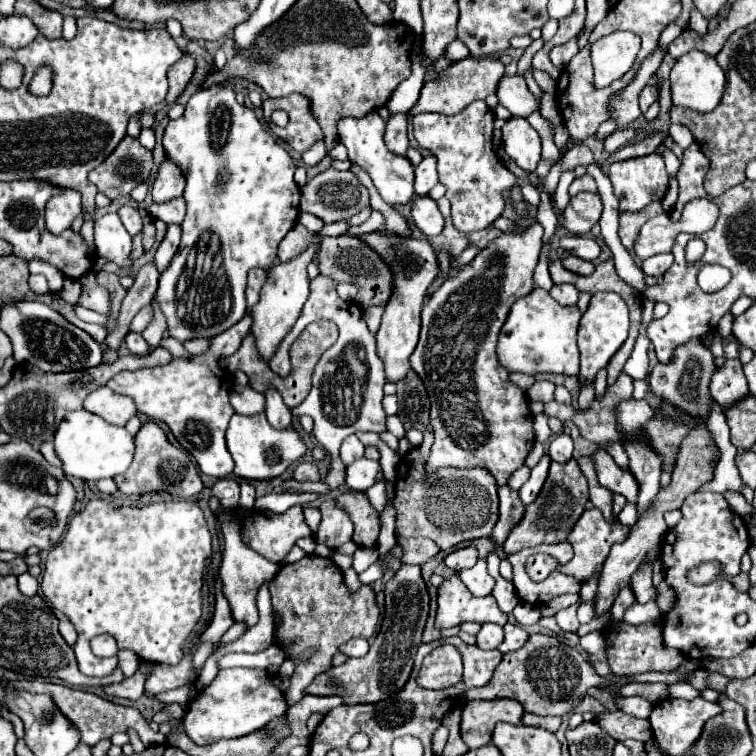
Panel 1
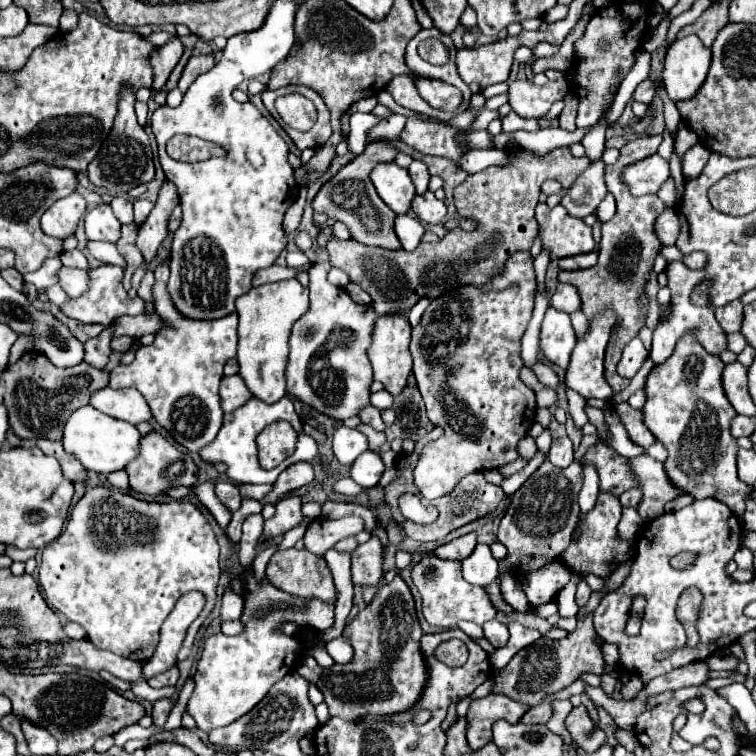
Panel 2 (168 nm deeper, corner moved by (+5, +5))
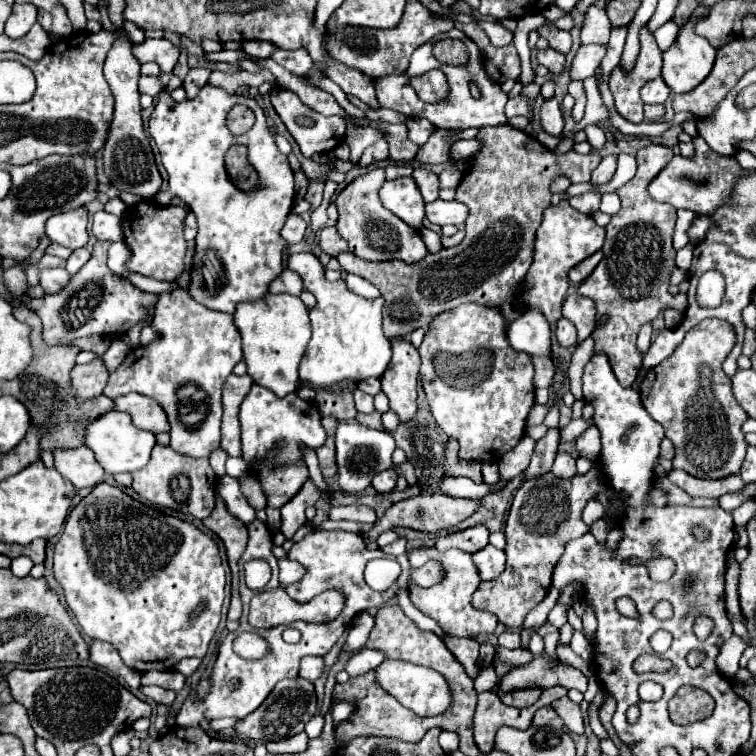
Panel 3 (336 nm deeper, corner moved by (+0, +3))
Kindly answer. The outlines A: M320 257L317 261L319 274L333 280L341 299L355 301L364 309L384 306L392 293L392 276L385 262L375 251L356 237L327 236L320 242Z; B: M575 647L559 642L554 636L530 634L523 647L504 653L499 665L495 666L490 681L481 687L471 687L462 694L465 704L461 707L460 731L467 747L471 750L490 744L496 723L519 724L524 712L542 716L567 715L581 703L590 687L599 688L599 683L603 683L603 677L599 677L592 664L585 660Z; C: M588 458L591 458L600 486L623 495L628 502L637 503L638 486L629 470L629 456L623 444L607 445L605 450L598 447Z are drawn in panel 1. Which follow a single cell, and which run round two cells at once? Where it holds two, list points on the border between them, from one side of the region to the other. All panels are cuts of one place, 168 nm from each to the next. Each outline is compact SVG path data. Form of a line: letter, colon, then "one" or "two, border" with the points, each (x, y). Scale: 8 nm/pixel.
A: two, border (336, 284), (339, 282), (352, 282), (357, 290), (355, 300)
B: two, border (465, 701), (468, 699), (514, 698), (523, 707), (524, 711)
C: two, border (604, 450), (617, 464), (623, 469), (628, 470)

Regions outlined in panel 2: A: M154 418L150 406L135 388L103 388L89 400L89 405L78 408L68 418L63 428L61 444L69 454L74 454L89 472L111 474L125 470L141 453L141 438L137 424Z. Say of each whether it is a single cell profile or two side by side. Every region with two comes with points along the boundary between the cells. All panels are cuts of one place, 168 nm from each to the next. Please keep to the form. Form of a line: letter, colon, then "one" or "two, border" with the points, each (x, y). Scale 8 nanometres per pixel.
A: two, border (88, 405), (92, 405), (113, 417), (136, 425)

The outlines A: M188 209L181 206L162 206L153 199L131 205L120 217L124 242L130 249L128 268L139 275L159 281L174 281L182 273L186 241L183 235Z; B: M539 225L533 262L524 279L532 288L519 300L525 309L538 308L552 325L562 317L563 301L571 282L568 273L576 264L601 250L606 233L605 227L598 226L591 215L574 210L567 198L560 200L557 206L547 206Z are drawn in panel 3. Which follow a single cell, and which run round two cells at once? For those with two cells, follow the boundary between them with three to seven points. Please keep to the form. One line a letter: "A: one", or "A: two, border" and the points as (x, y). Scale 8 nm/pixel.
A: one
B: one

